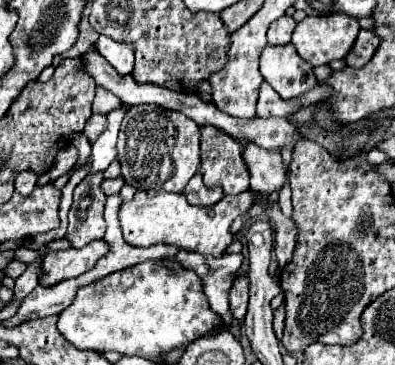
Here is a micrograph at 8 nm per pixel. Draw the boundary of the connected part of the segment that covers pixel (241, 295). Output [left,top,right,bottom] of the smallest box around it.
[230,274,248,322]

